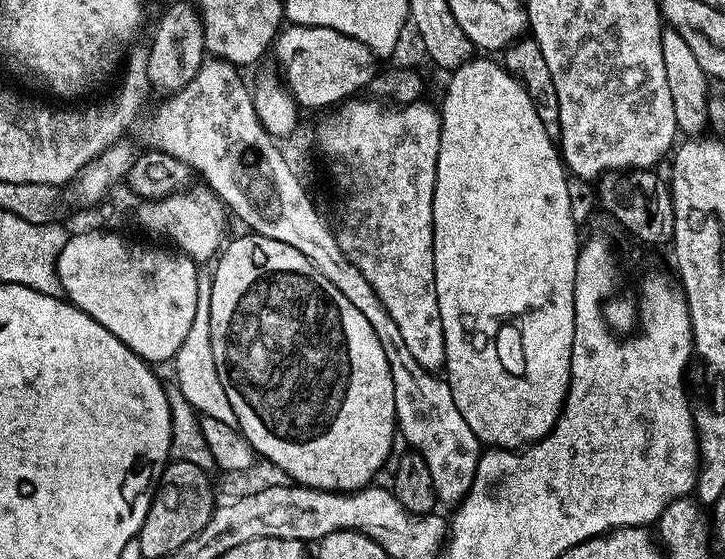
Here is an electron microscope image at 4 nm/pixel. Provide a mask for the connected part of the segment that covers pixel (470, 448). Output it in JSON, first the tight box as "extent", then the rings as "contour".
{"extent":[374,318,482,506],"contour":[[[382,318],[382,322],[374,325],[374,334],[378,334],[378,342],[382,342],[382,354],[386,354],[386,363],[390,366],[394,382],[394,406],[399,435],[404,435],[408,443],[405,445],[411,451],[422,454],[430,470],[430,478],[434,478],[437,501],[441,505],[455,506],[472,488],[482,445],[474,430],[470,430],[466,418],[462,418],[447,379],[423,368],[418,358],[410,354],[410,346],[406,346],[394,318]]]}

